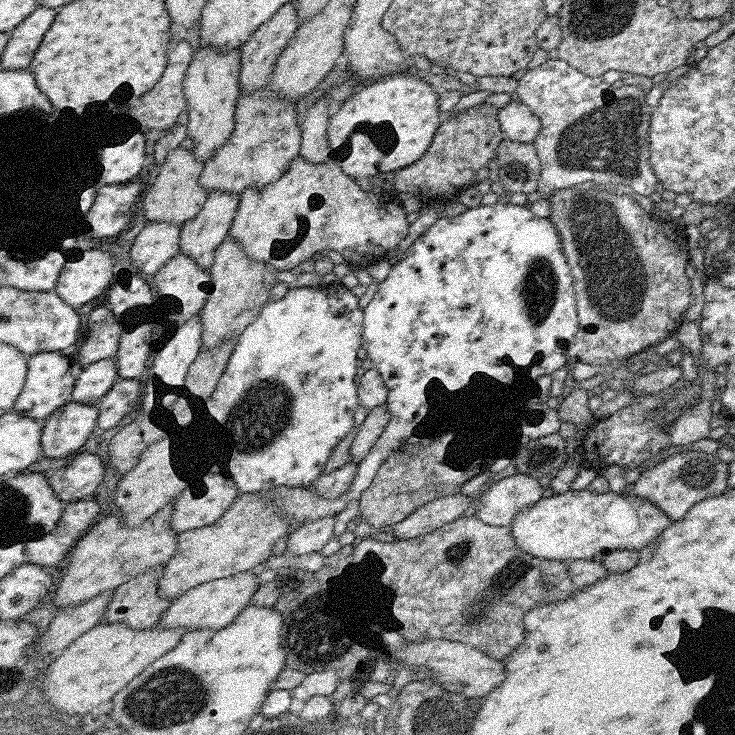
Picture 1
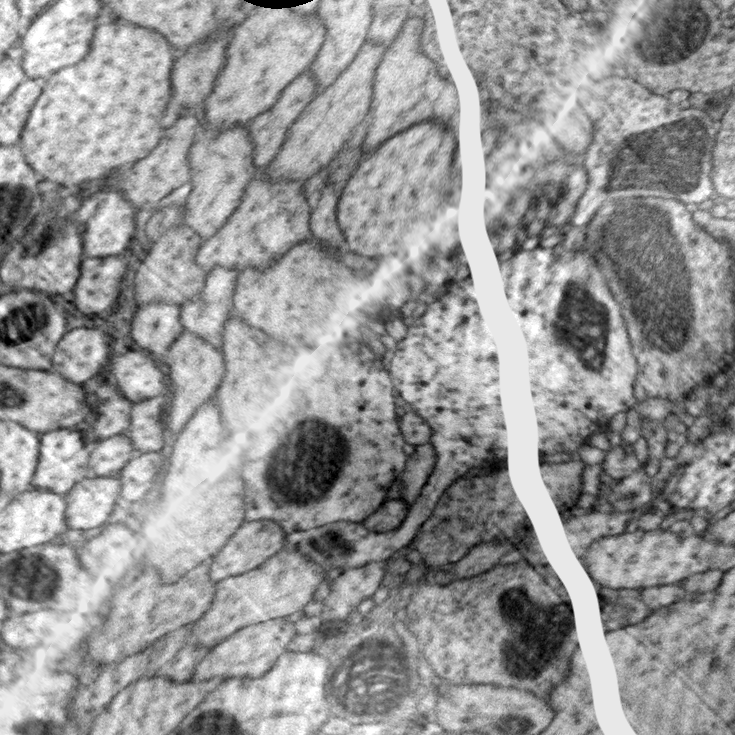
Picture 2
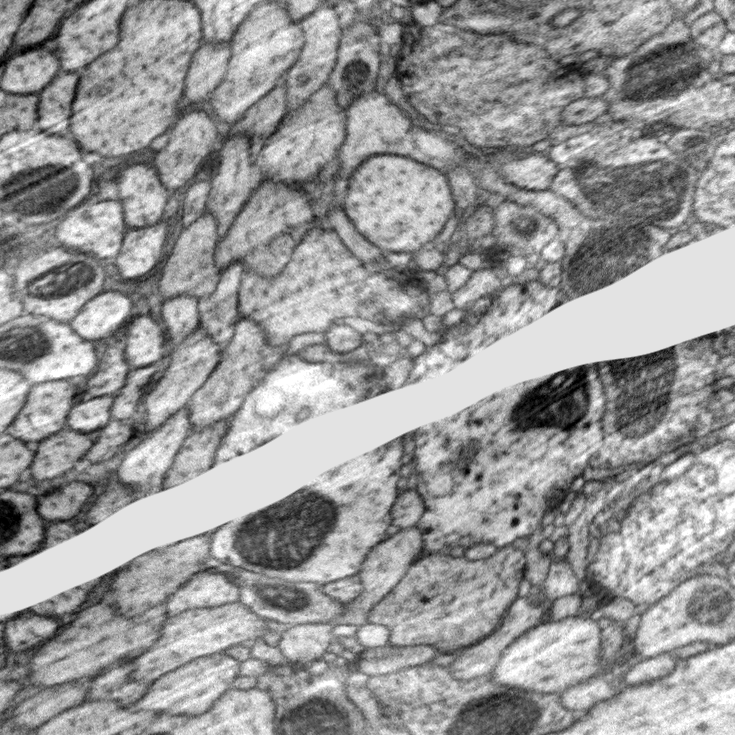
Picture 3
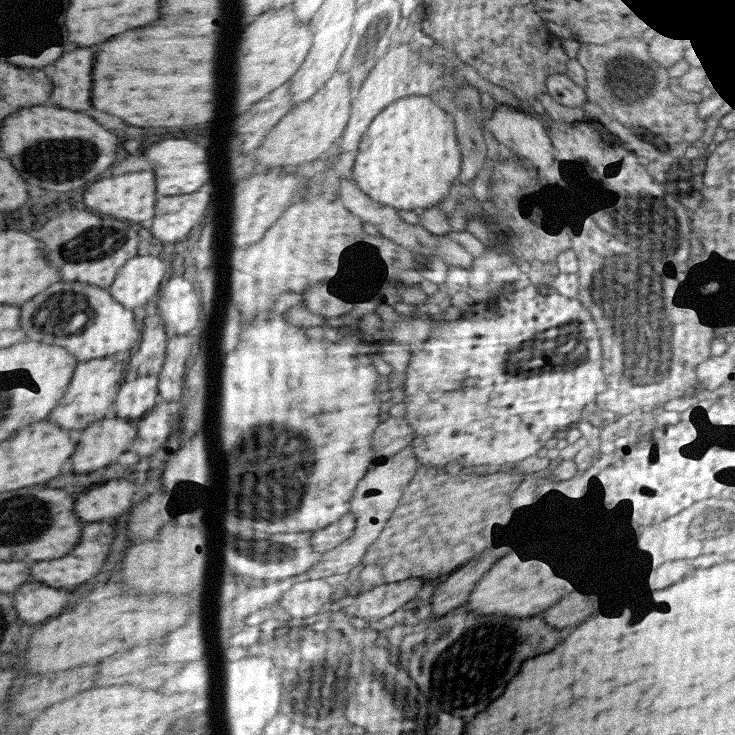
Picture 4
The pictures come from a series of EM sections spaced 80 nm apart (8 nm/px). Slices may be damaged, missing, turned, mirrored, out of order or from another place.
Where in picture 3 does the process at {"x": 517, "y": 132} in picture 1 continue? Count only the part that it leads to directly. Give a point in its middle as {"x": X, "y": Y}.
{"x": 534, "y": 172}

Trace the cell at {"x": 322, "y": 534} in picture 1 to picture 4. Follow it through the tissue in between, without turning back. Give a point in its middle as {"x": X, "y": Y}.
{"x": 307, "y": 598}

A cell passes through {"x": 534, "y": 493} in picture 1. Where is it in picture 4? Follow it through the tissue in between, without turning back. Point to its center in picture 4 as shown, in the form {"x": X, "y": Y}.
{"x": 459, "y": 588}

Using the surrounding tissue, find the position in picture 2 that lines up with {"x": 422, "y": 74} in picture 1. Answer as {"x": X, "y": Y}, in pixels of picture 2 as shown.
{"x": 452, "y": 109}

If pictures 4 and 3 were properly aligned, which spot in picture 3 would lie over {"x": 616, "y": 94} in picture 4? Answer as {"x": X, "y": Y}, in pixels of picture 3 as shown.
{"x": 647, "y": 90}

